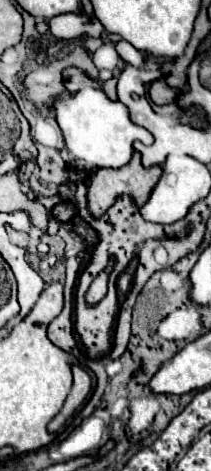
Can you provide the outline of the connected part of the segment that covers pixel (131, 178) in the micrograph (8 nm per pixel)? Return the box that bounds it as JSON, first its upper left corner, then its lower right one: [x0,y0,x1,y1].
[86,153,162,219]

